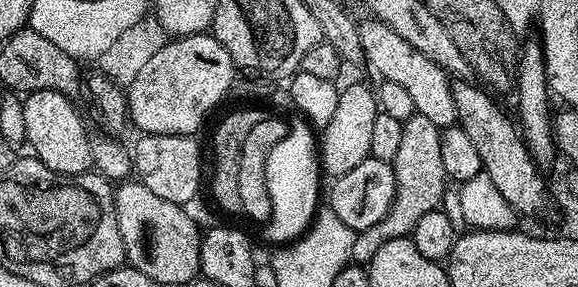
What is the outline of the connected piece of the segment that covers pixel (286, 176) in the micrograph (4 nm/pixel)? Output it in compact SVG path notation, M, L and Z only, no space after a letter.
M292 122L285 137L281 137L277 145L273 145L273 153L269 153L269 161L265 165L269 201L273 201L273 209L265 225L265 231L268 241L275 243L274 245L286 245L298 239L310 227L316 211L321 206L319 200L321 164L317 154L317 135L310 123L298 122Z

